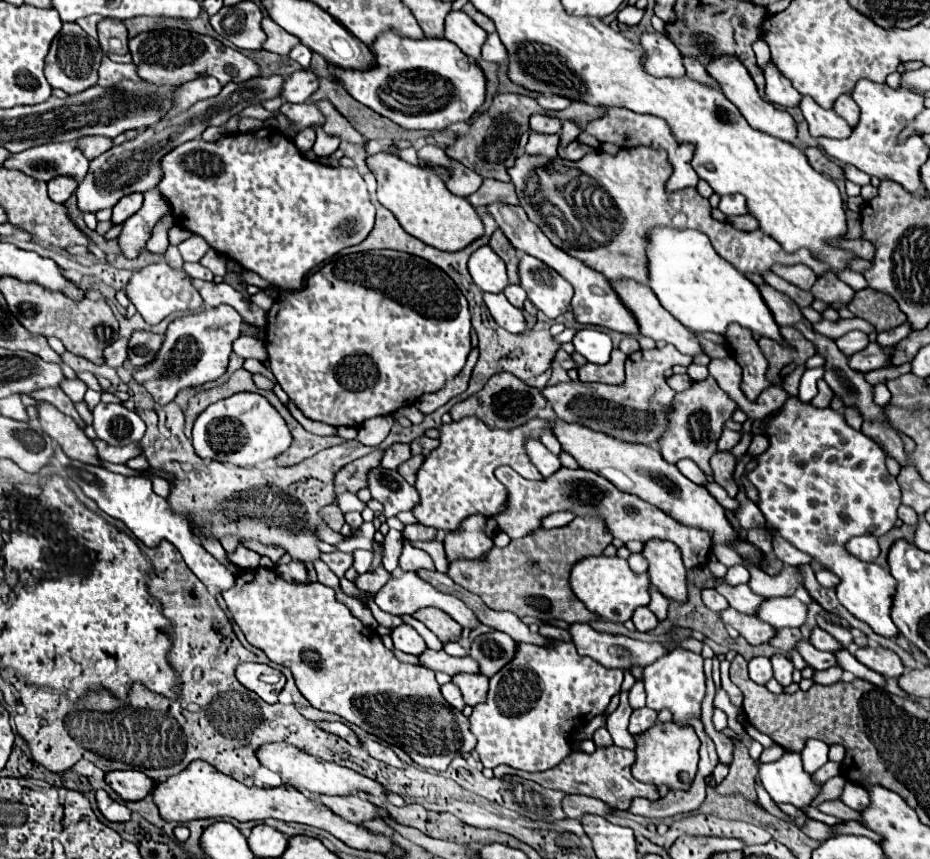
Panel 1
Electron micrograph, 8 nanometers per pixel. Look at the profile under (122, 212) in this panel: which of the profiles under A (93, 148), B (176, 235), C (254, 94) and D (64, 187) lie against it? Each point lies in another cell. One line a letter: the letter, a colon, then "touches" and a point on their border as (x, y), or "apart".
A: apart
B: apart
C: touches (127, 195)
D: apart

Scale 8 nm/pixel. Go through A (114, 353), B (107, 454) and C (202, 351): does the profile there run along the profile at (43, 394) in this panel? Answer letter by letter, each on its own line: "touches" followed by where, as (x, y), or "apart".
A: apart
B: apart
C: apart

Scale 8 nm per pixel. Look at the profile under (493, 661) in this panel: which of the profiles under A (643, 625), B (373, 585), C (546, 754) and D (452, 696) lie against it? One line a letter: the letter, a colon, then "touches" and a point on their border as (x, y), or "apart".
A: apart
B: apart
C: touches (507, 663)
D: apart

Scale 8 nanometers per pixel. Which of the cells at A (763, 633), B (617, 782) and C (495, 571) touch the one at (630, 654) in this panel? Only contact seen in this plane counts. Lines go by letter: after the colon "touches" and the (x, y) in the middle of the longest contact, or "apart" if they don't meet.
A: apart
B: apart
C: touches (579, 622)

